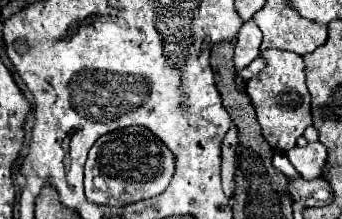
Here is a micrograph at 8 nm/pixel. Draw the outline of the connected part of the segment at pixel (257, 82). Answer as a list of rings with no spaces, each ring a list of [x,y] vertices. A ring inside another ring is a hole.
[[[275,48],[263,50],[261,56],[267,60],[267,66],[247,82],[247,94],[253,100],[263,136],[267,138],[271,148],[287,152],[289,148],[295,146],[297,138],[305,132],[305,128],[313,124],[311,94],[305,86],[305,62],[303,56],[295,56],[287,50],[275,50]]]

